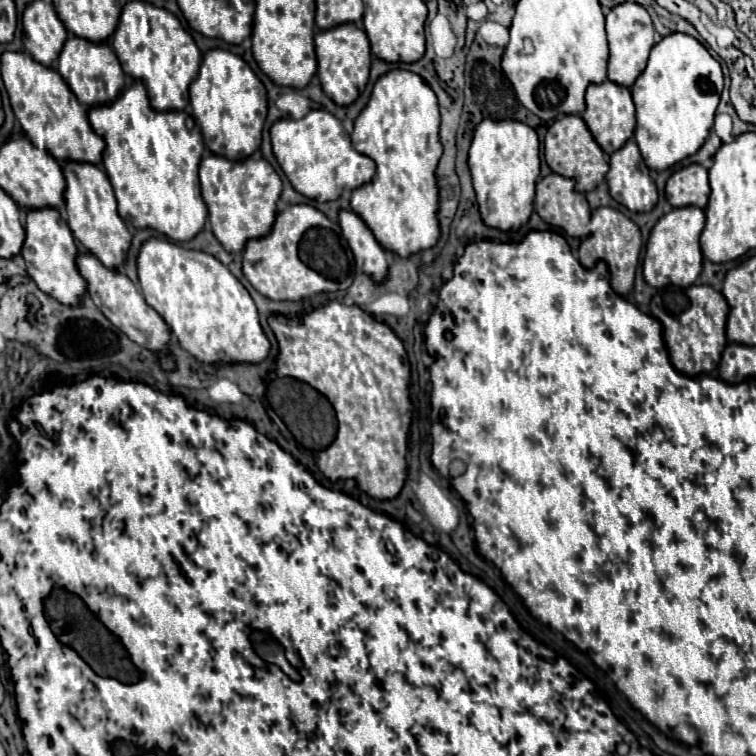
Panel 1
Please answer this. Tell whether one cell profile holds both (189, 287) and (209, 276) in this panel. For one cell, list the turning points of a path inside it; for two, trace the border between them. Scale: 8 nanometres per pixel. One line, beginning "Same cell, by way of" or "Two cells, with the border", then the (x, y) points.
Same cell, by way of (191, 297)

